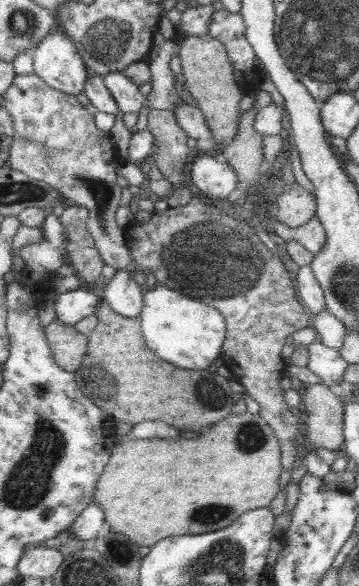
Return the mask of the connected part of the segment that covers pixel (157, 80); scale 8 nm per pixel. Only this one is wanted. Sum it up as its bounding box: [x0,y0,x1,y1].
[144,41,181,111]

